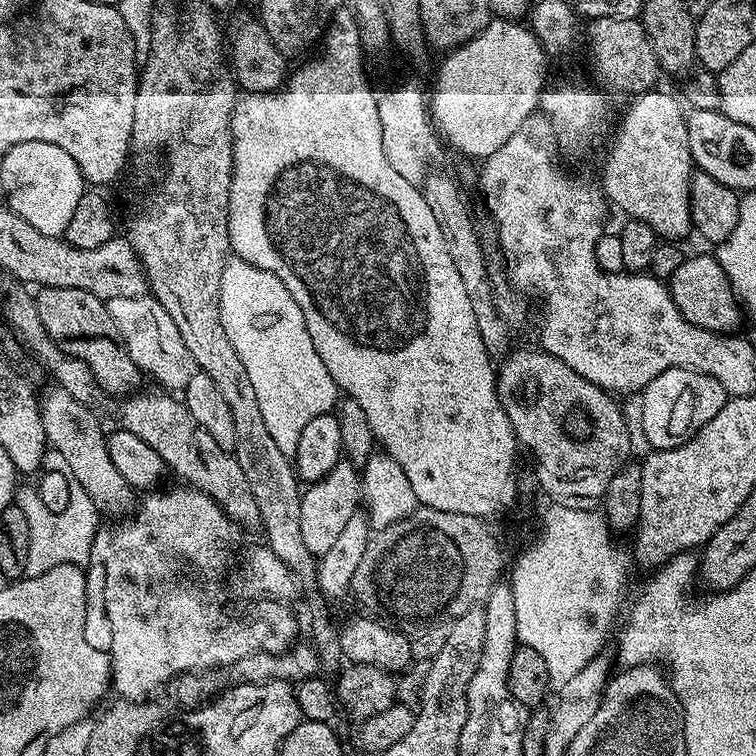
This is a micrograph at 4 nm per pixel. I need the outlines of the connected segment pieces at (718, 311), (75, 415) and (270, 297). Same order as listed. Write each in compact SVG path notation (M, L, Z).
M685 255L682 266L678 266L678 270L674 270L674 274L667 277L666 283L668 293L674 298L674 306L678 306L686 322L721 334L739 329L736 327L740 324L740 316L742 320L742 308L736 293L732 291L732 284L726 278L720 263L716 261L715 255Z
M55 386L49 388L48 393L40 396L40 413L51 451L53 448L68 463L66 468L71 479L92 499L96 509L101 513L127 513L133 507L134 489L122 474L118 474L118 466L114 466L110 458L106 432L100 429L99 418L91 412L93 409L89 405L78 402L78 398L70 398L66 390Z
M239 258L229 259L222 270L222 290L220 291L220 313L222 326L226 326L226 335L238 350L238 358L242 358L242 366L246 366L246 375L254 386L254 395L258 397L258 407L262 409L262 418L270 429L274 442L289 458L295 457L298 450L298 438L302 438L302 429L306 422L318 414L332 412L337 407L338 389L334 378L330 378L330 370L318 358L318 350L314 350L314 342L310 338L310 330L306 330L306 318L294 302L290 290L273 272L262 270L250 262Z

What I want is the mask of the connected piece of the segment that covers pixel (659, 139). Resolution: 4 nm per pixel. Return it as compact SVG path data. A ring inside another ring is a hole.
M649 90L631 97L624 117L616 124L608 157L604 160L604 180L602 191L616 208L621 208L625 217L642 220L655 230L657 237L668 242L683 241L687 232L693 231L690 214L690 182L694 165L688 141L688 122L685 109L680 109L681 101L661 90Z

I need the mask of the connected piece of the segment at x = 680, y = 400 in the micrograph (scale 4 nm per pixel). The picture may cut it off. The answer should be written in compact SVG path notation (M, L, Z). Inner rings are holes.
M671 368L658 378L651 380L642 393L644 401L640 404L640 424L644 427L644 436L652 443L653 449L673 448L684 444L696 433L718 410L722 410L726 399L723 386L714 378L686 370Z

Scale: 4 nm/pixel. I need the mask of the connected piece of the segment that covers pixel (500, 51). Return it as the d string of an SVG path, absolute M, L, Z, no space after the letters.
M493 18L474 39L445 56L432 92L430 88L430 119L435 131L464 156L494 154L540 108L549 63L544 45L527 23Z

